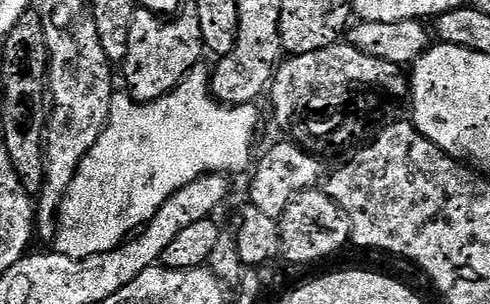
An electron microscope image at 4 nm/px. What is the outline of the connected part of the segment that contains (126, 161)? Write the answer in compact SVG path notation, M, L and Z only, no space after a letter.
M204 67L190 70L184 76L184 80L181 81L177 89L171 89L167 95L158 98L157 101L137 103L128 96L127 92L117 92L113 96L112 106L108 108L108 124L104 126L98 143L94 143L92 150L80 160L80 166L76 168L76 173L72 176L68 192L64 195L64 202L60 204L58 224L54 229L55 252L67 257L89 257L90 255L98 255L99 253L110 251L114 247L118 247L120 242L129 235L135 233L140 226L145 225L156 214L158 207L162 207L162 203L166 203L166 199L170 199L170 195L174 195L174 191L186 187L186 183L192 183L194 179L205 177L208 173L233 175L232 173L238 172L239 169L246 168L245 170L247 170L254 161L254 156L252 157L252 140L256 137L256 121L254 118L248 117L248 112L247 108L225 105L224 102L218 101L213 97L210 73L207 68L204 70Z

